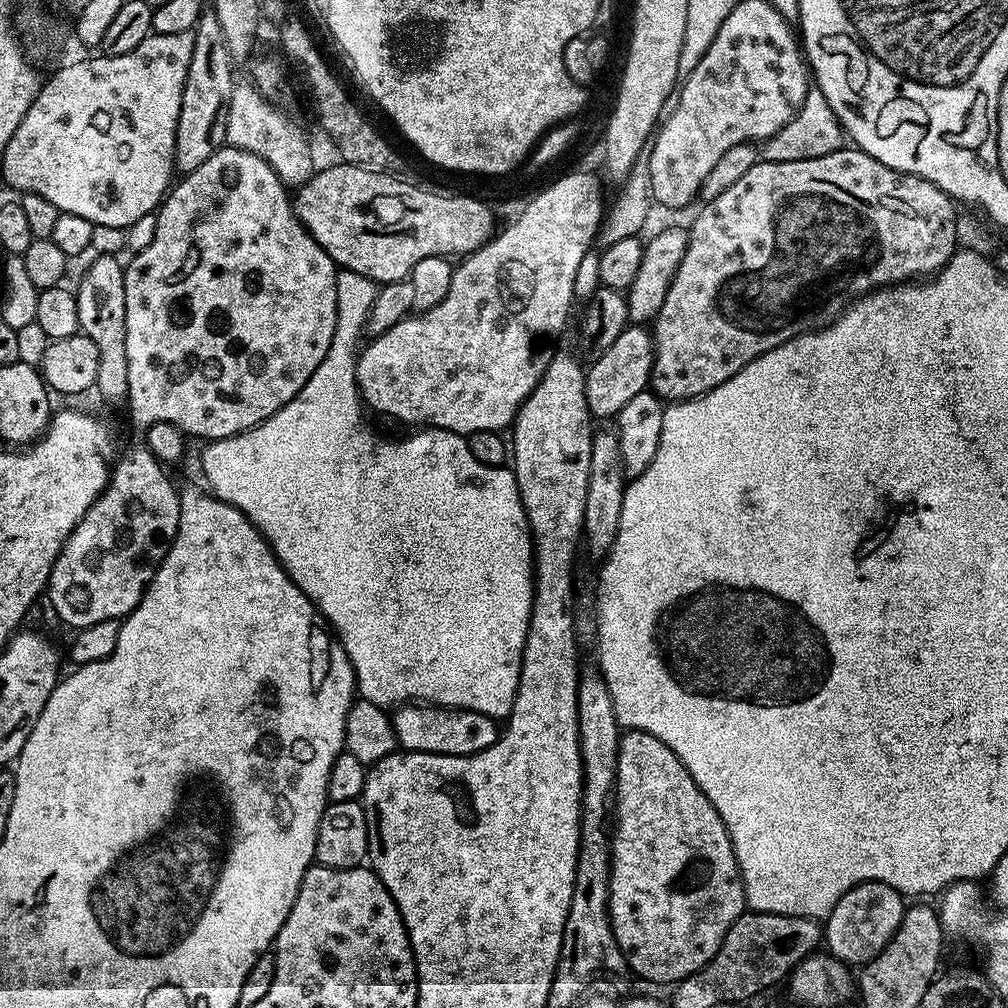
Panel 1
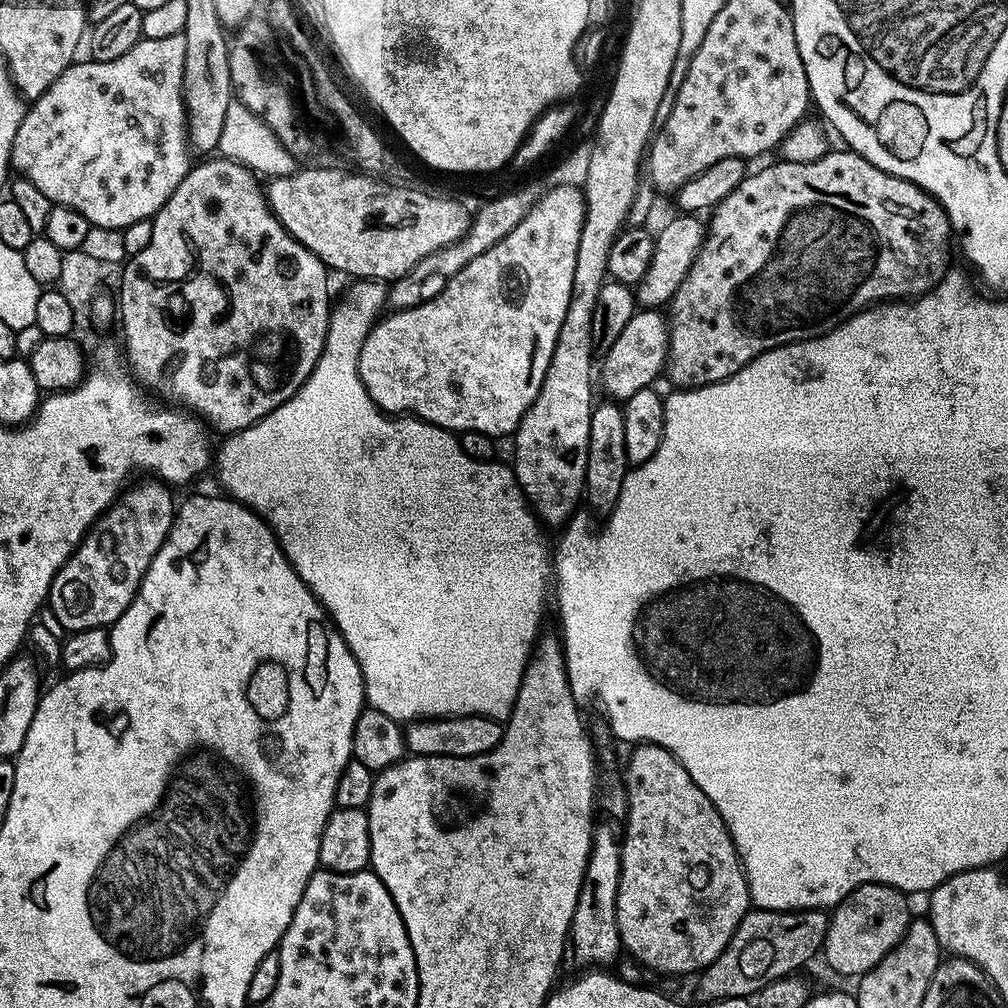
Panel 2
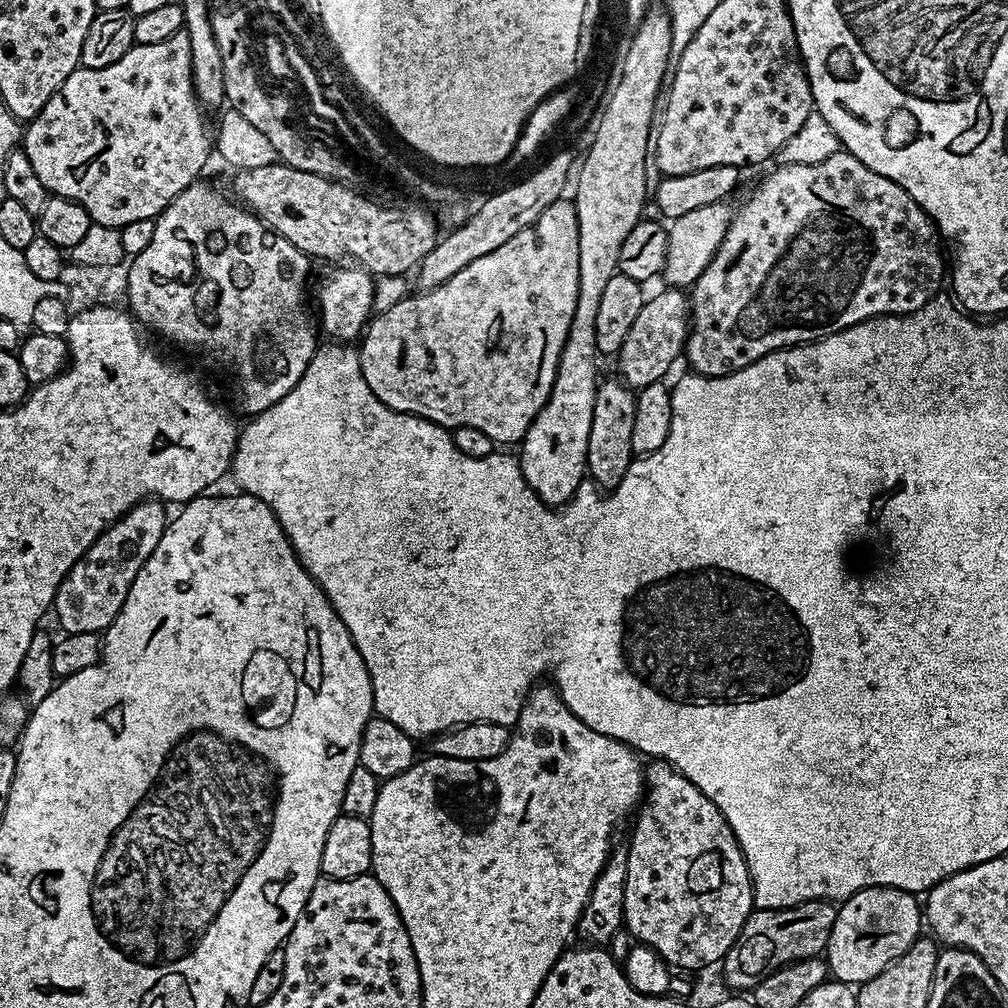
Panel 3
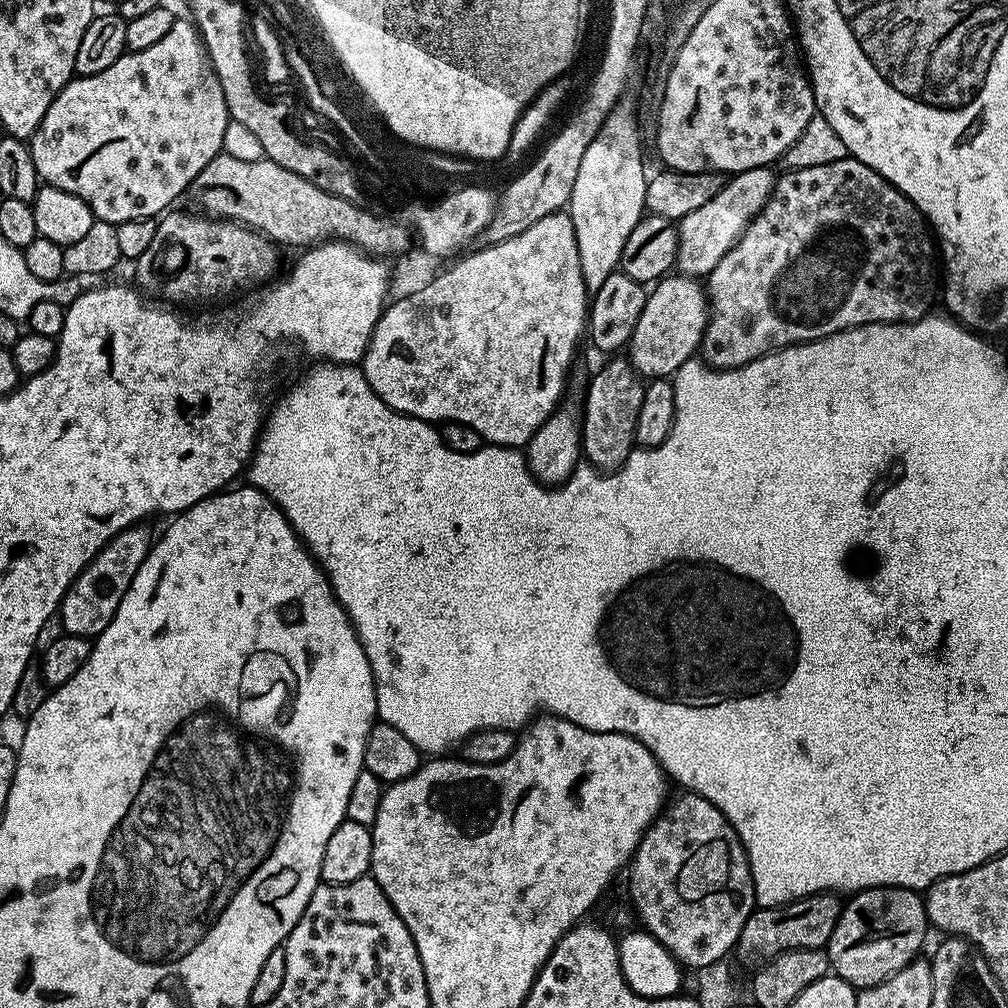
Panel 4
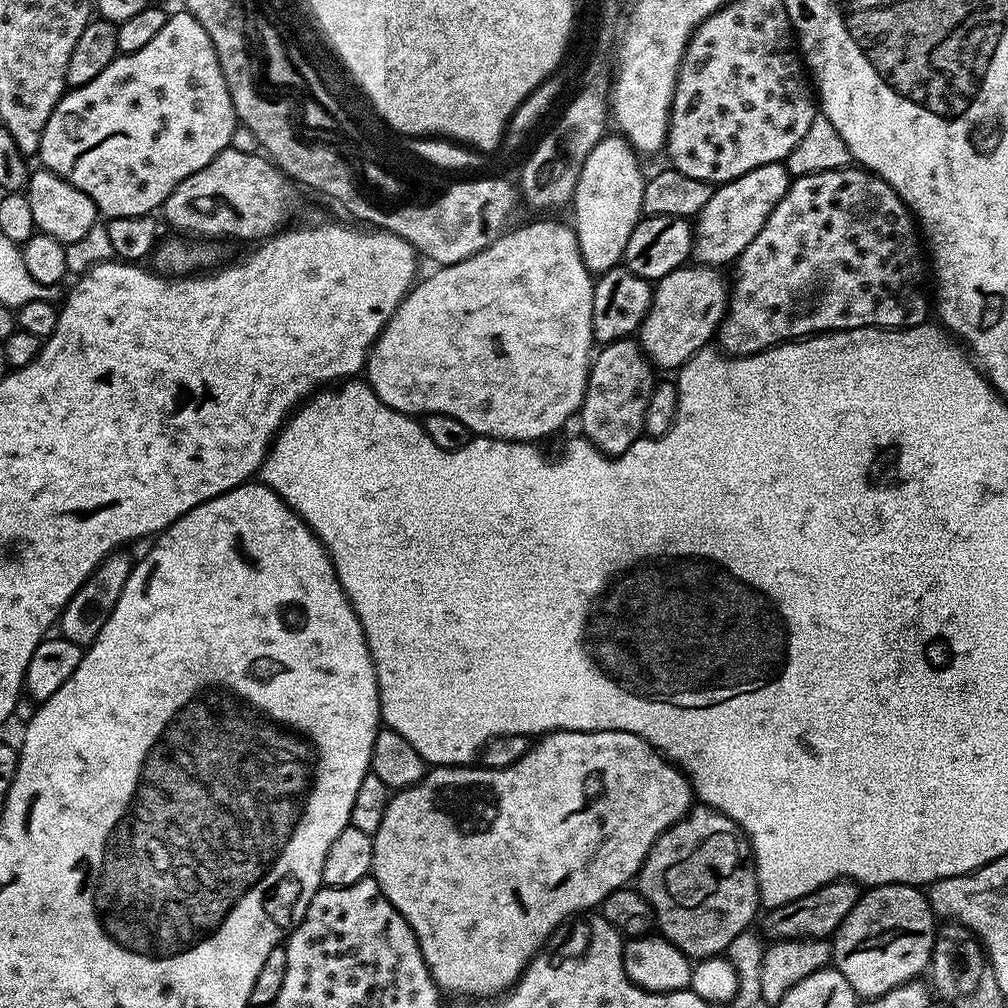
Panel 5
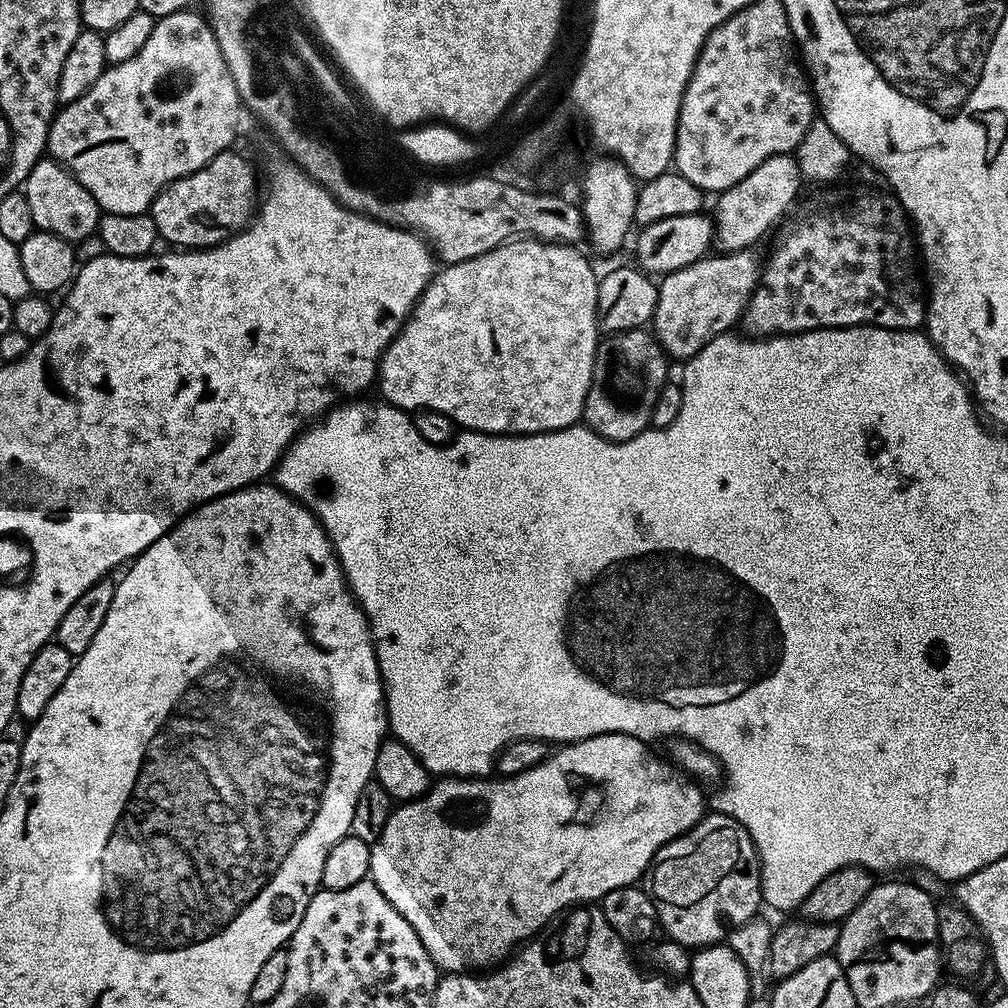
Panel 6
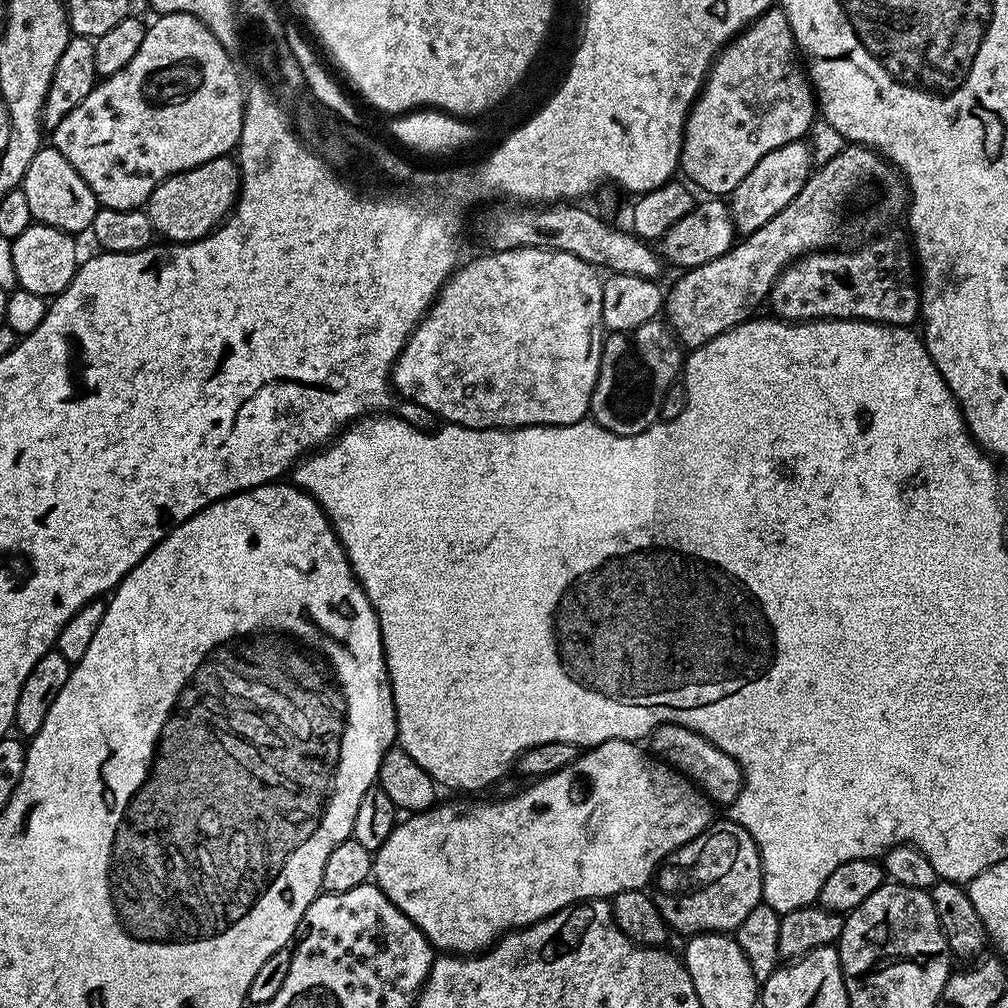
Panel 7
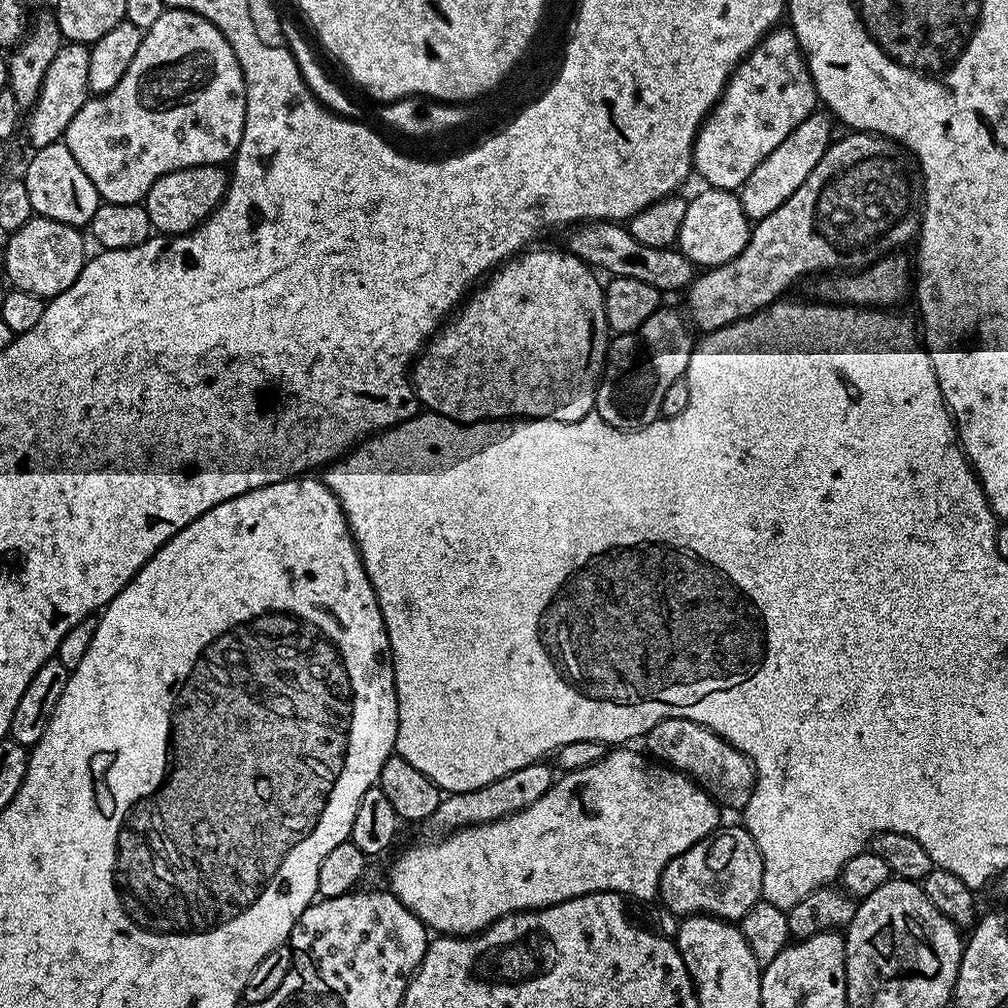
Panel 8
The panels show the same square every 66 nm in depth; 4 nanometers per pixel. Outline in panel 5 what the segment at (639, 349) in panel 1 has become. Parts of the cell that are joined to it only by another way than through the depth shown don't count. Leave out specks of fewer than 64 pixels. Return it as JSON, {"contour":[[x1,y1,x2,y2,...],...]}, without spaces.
{"contour":[[695,262,675,268,670,274,655,281,652,305,640,323,640,348,657,369,683,369,692,357,703,353,708,339,715,337,720,323,728,313,730,284,724,281,720,268,709,268]]}

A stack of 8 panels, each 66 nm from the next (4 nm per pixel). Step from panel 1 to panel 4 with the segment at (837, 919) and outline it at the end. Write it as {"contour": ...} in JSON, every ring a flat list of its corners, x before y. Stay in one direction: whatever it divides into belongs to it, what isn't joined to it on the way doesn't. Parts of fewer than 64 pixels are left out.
{"contour":[[865,888,840,909,838,926,828,939,831,971,859,990,869,988,902,970,921,955,920,947,930,933,924,896,911,888]]}

